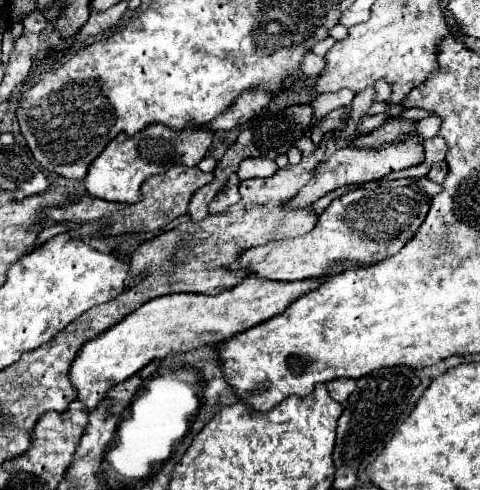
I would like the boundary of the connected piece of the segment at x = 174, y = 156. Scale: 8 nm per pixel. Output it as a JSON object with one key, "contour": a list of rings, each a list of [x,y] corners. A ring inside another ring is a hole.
{"contour":[[[148,125],[140,133],[128,137],[126,133],[120,133],[90,165],[84,185],[86,191],[92,197],[104,199],[104,201],[124,201],[124,203],[136,203],[142,193],[140,187],[146,181],[146,177],[154,173],[164,173],[168,167],[180,163],[194,167],[202,161],[208,147],[212,143],[212,133],[208,129],[200,129],[190,125],[186,131],[172,131],[162,125]]]}

